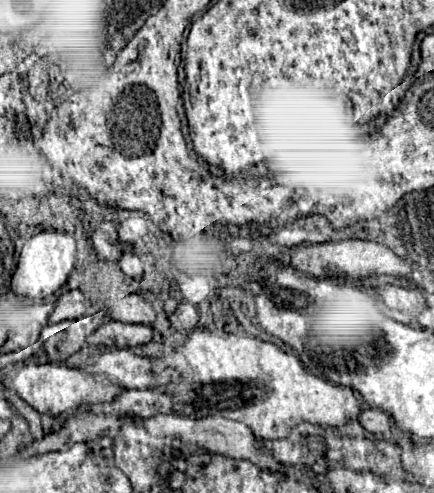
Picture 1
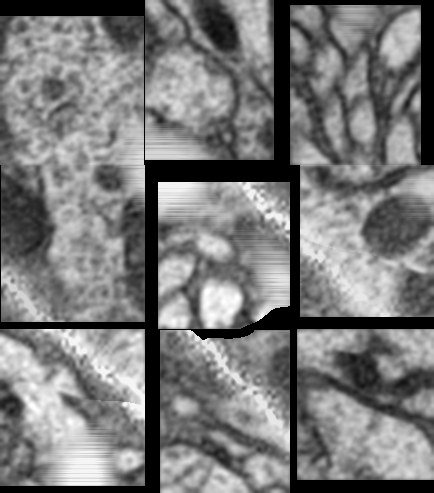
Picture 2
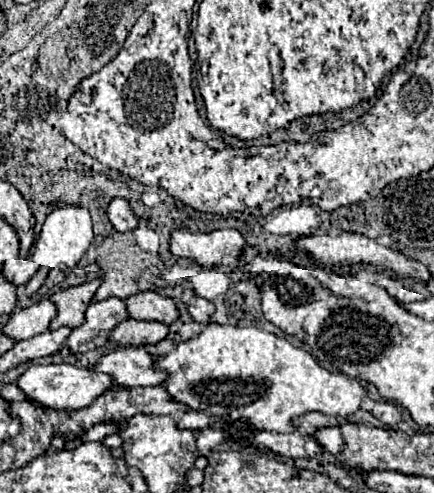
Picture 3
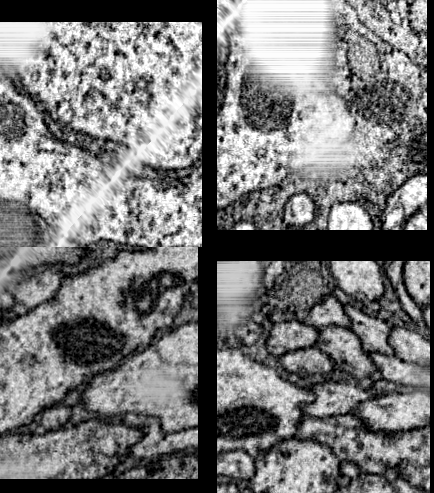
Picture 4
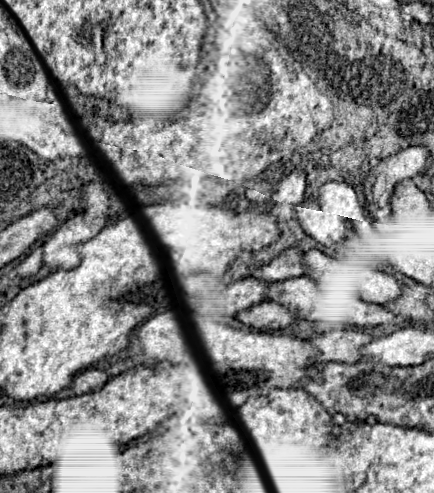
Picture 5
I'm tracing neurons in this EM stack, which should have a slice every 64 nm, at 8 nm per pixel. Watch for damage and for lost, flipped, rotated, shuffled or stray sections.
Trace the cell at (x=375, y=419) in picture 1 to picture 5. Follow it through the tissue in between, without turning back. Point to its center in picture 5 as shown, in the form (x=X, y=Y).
(x=92, y=380)

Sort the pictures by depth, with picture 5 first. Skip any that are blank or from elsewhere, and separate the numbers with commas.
5, 2, 4, 3, 1

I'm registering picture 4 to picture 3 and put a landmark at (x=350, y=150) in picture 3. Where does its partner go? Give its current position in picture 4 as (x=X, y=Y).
(x=75, y=180)

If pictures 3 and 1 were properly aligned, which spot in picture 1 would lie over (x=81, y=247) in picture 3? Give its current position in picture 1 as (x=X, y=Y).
(x=65, y=271)

